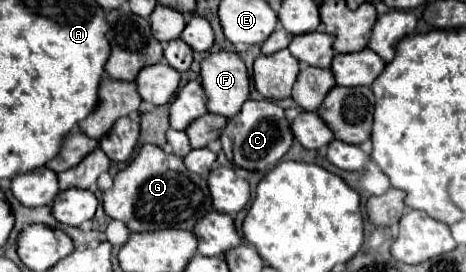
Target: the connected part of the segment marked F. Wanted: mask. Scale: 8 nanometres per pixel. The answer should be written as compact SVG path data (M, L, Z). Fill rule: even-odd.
M213 52L201 62L201 86L207 96L207 112L231 118L249 98L249 74L235 52Z

